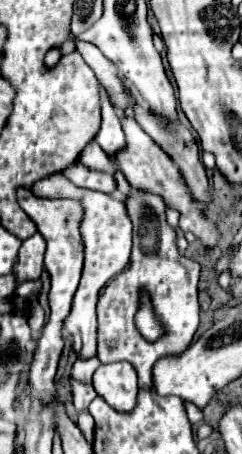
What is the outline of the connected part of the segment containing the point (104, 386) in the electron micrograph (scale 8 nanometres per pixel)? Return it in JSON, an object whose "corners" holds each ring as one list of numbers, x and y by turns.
{"corners":[[128,362,102,364,92,378,94,390,106,400,116,412,132,412,136,408,136,370]]}

